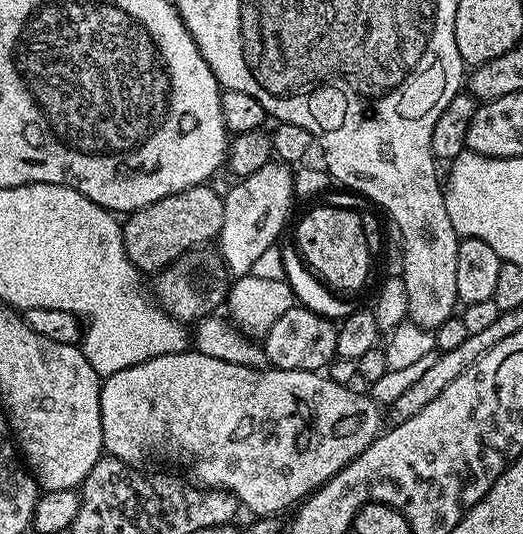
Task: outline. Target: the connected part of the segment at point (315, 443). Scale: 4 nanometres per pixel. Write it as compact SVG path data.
M186 351L175 355L159 355L155 359L147 359L135 367L127 367L123 371L115 371L101 383L99 399L99 415L103 427L102 450L108 456L119 459L134 467L145 467L148 461L158 461L161 465L178 465L190 473L192 484L207 489L220 489L232 493L242 506L253 512L254 518L281 515L284 509L292 510L294 506L305 500L310 493L326 485L343 467L350 465L376 437L381 436L383 409L372 401L372 396L352 394L347 385L333 382L329 376L322 375L312 369L275 369L272 367L249 368L237 366L235 363L213 359L196 351Z

